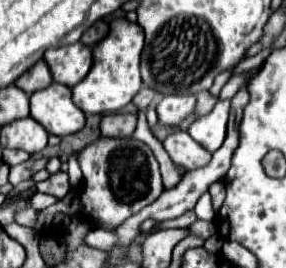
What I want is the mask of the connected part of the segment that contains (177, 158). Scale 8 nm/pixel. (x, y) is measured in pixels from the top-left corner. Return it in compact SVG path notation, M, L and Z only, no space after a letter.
M182 130L172 132L164 140L164 148L168 156L186 170L196 170L200 166L206 166L212 158L212 154L206 148L202 148L198 142L192 140L188 132L182 132Z

